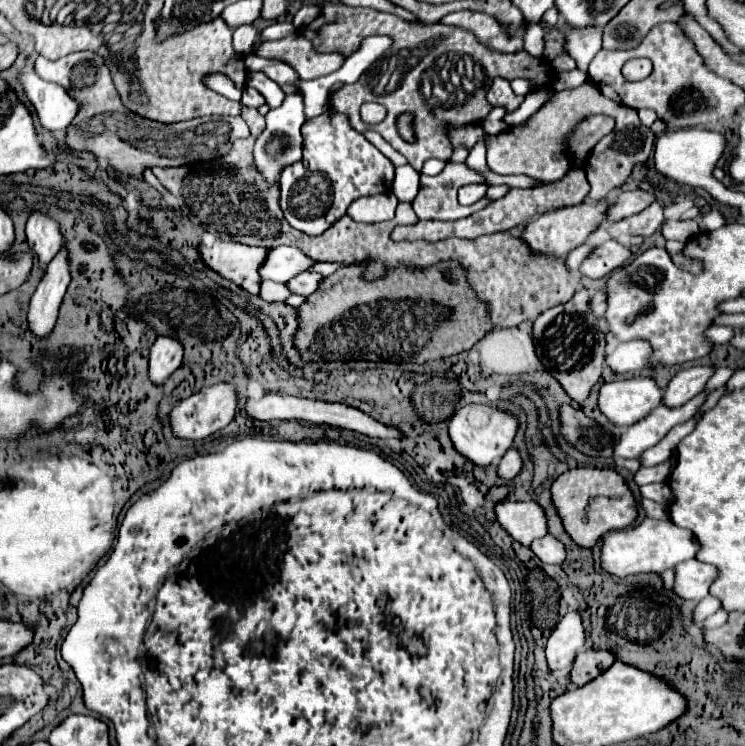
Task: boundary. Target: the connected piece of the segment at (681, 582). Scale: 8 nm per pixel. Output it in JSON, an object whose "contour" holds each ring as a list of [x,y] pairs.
{"contour":[[[686,560],[674,566],[674,594],[682,600],[702,600],[716,580],[716,568],[698,560]]]}

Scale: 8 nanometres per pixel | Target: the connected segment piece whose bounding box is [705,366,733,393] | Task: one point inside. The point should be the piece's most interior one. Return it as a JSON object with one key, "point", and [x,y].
{"point":[721,376]}

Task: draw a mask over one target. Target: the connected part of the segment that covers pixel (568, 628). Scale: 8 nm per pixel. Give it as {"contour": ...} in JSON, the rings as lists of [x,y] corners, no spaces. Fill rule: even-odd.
{"contour":[[[568,612],[552,630],[546,642],[546,658],[548,658],[548,672],[554,678],[568,674],[572,668],[572,660],[576,650],[584,646],[584,628],[582,618],[578,612]]]}

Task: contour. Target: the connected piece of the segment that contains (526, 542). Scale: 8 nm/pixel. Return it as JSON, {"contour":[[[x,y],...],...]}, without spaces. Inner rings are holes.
{"contour":[[[498,502],[494,506],[498,524],[522,546],[530,546],[532,540],[548,534],[546,518],[536,502]]]}

